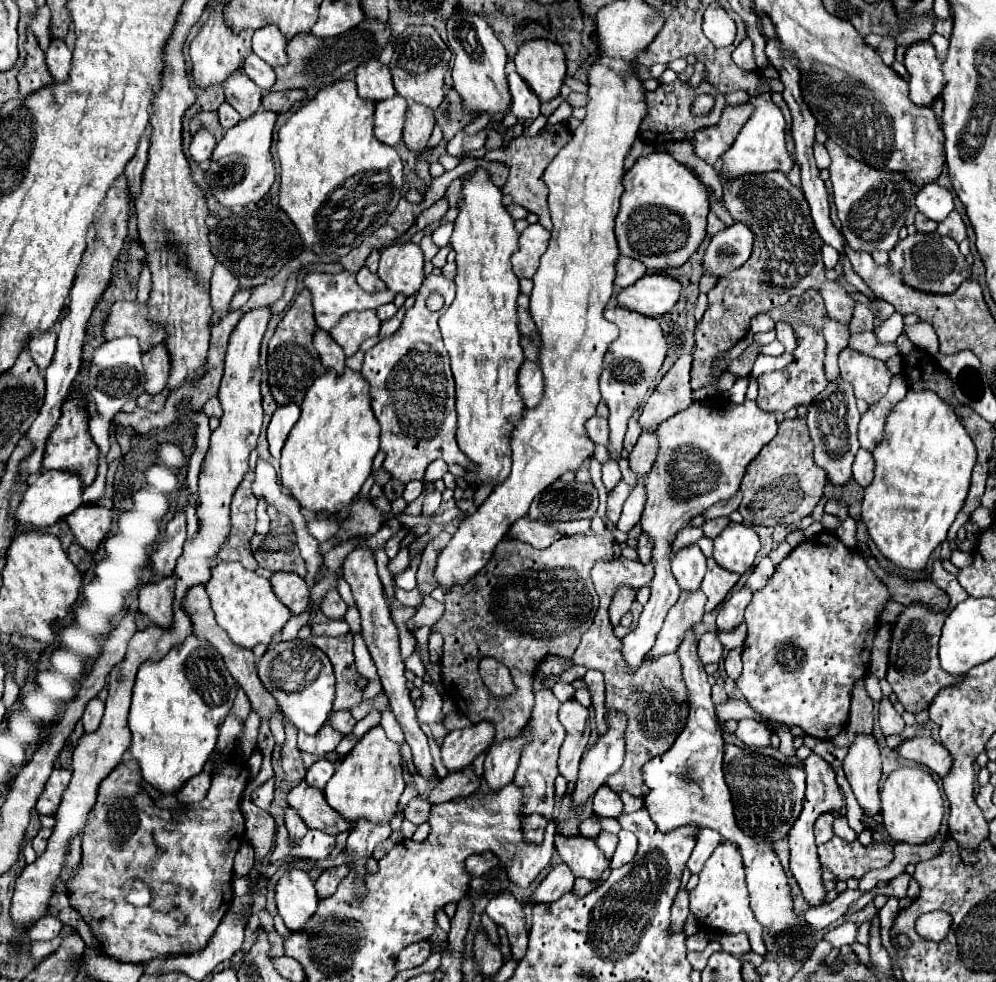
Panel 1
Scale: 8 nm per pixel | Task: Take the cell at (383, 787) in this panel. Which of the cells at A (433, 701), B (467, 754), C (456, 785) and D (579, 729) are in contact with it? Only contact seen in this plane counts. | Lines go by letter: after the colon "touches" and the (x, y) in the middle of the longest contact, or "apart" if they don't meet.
A: apart
B: apart
C: apart
D: apart

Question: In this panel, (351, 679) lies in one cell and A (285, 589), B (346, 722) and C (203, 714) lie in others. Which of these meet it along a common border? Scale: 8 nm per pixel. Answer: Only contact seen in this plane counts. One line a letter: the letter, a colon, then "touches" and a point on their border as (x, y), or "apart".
A: apart
B: touches (341, 710)
C: apart

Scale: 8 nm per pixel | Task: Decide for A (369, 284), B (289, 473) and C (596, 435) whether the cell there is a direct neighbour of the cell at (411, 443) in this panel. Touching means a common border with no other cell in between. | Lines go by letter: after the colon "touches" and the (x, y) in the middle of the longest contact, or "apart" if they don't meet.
A: apart
B: touches (371, 407)
C: apart

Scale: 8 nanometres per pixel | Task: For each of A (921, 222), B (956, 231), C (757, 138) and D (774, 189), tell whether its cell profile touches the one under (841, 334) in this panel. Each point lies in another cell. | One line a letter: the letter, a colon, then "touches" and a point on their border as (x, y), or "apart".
A: apart
B: apart
C: apart
D: touches (835, 321)

